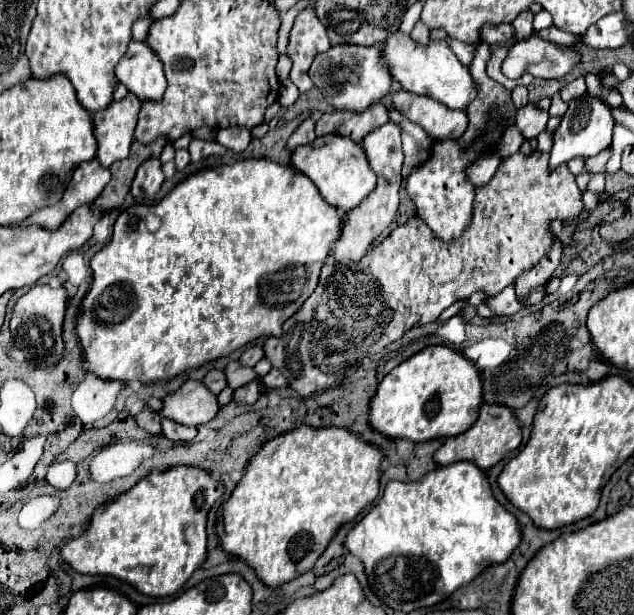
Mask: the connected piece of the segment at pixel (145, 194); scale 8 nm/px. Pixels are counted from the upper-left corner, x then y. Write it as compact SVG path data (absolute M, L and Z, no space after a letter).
M151 157L139 165L133 185L131 185L131 195L135 199L143 199L143 201L153 199L159 193L163 181L165 181L165 175L161 169L161 159Z

